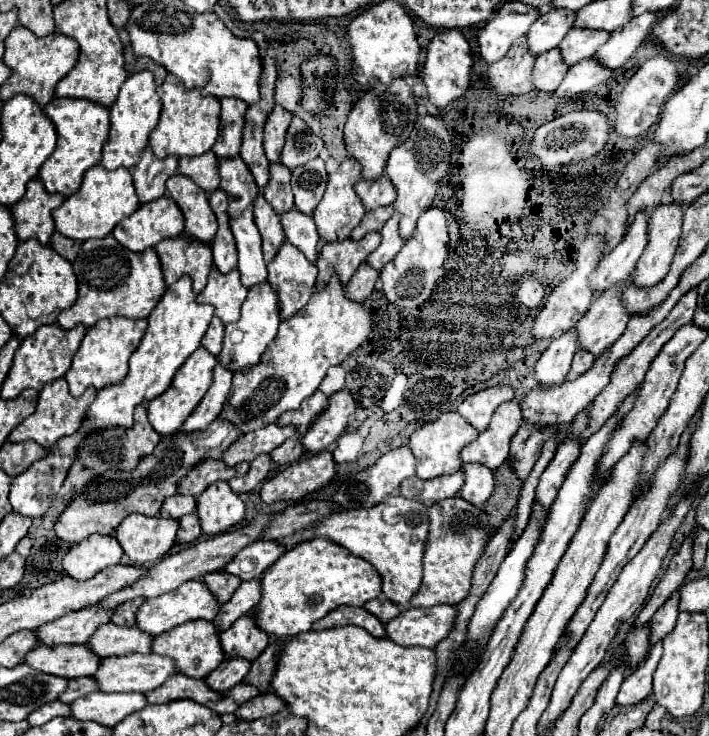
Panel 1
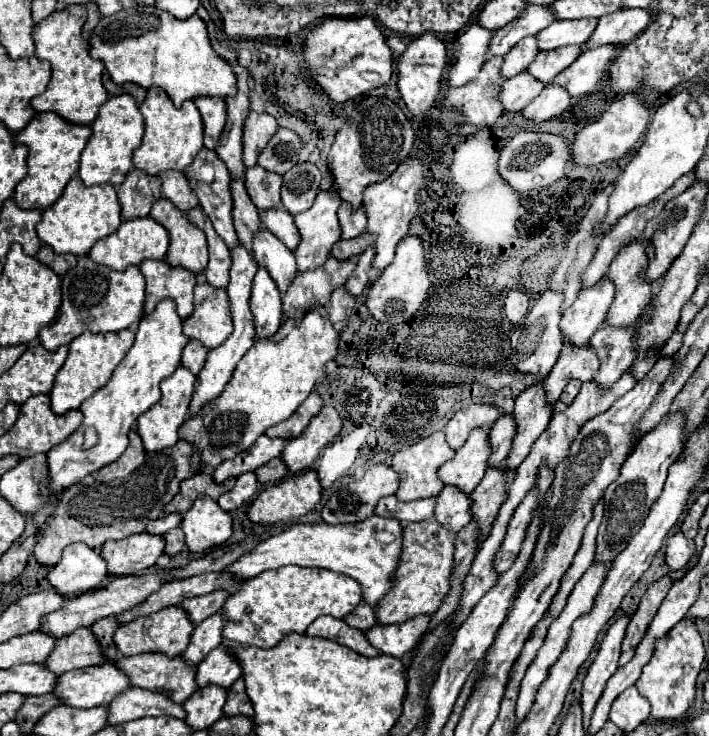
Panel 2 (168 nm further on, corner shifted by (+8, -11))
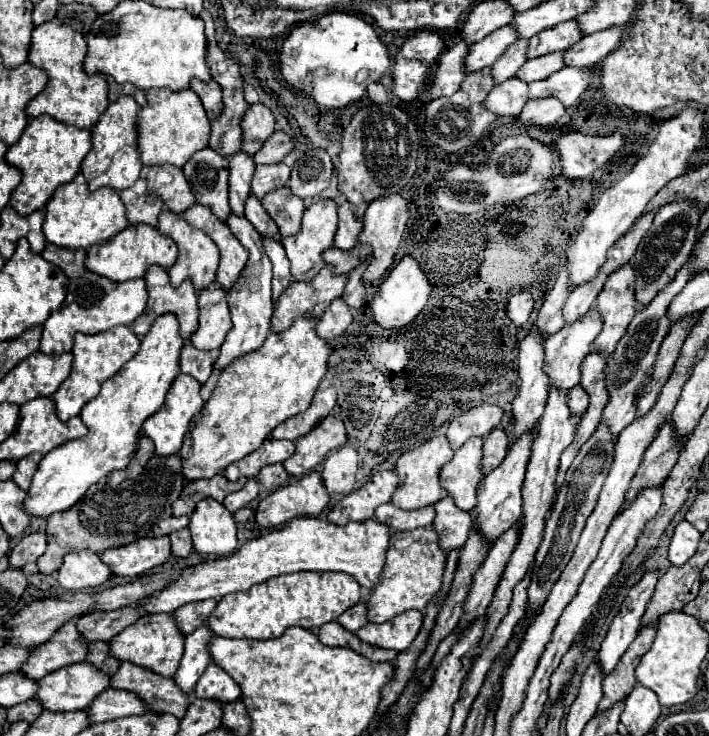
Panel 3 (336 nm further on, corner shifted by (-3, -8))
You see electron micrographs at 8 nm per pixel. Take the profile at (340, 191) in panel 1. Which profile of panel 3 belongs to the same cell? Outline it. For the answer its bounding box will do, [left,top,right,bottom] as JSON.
[283,199,339,281]

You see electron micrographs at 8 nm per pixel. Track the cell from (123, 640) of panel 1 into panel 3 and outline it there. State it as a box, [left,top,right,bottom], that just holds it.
[21,621,89,679]

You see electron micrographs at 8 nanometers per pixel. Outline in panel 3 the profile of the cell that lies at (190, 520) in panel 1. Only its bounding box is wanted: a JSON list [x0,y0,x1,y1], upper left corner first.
[169,529,193,557]

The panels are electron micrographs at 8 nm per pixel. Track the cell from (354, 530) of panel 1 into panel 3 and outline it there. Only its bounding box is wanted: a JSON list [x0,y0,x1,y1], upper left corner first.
[141,517,391,613]

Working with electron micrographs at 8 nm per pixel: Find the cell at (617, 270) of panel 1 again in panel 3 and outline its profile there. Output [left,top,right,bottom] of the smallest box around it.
[545,307,603,389]

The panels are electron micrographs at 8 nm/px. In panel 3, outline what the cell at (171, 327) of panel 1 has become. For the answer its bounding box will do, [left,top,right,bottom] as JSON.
[25,313,183,517]

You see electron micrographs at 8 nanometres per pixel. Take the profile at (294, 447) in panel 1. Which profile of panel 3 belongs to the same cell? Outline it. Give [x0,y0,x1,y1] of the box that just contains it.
[257,463,289,491]

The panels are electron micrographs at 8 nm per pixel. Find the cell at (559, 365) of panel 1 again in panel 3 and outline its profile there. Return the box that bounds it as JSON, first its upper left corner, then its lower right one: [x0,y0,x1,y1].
[471,429,535,543]

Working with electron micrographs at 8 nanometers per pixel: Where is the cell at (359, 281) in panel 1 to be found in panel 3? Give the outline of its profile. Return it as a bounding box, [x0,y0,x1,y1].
[317,297,353,341]

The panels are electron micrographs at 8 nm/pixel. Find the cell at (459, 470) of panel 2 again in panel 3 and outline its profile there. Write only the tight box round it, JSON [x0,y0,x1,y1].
[441,439,483,511]

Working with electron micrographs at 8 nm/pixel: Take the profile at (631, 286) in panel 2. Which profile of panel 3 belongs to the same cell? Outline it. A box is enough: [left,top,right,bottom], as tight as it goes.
[595,263,637,353]

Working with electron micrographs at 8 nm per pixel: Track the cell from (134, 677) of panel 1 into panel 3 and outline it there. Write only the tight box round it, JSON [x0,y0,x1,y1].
[35,663,111,711]

